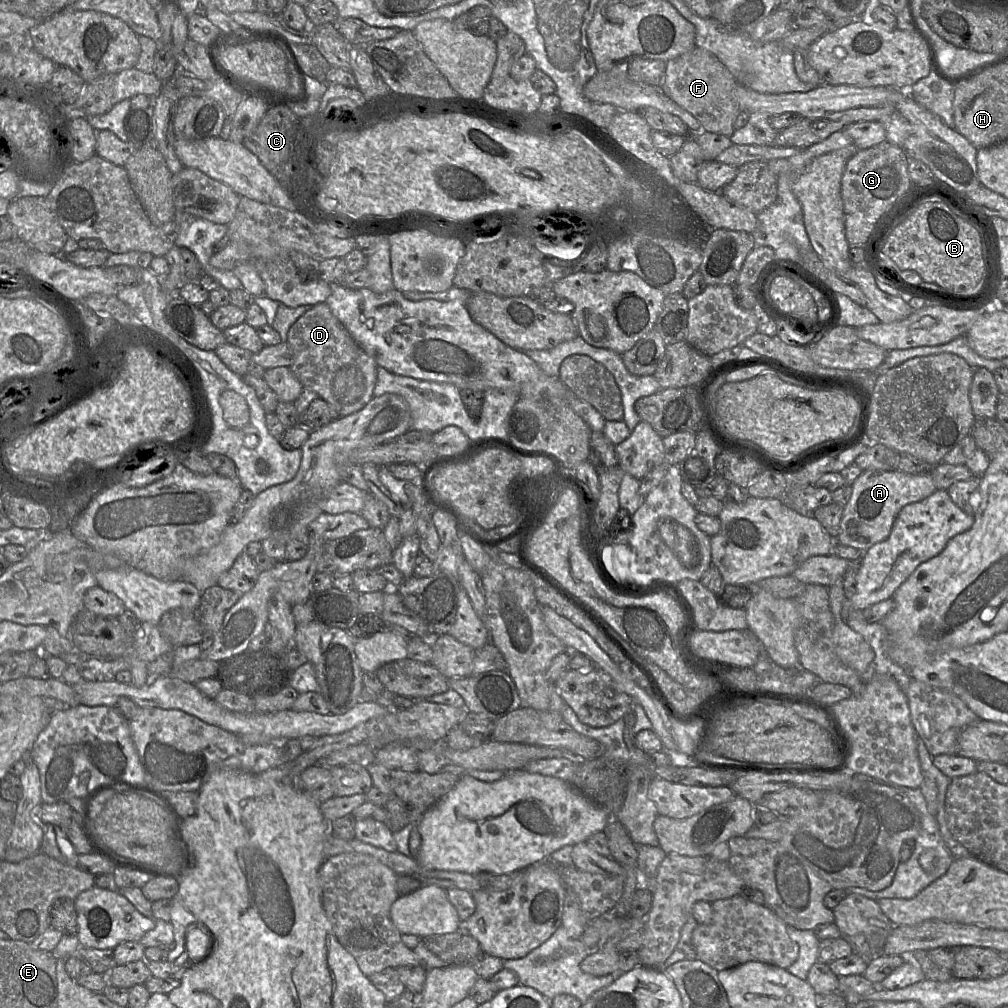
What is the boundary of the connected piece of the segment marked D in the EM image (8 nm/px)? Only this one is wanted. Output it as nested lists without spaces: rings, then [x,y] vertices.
[[[326,302],[314,305],[290,327],[287,343],[293,354],[290,369],[304,388],[316,392],[340,417],[356,413],[374,397],[377,364],[332,314]]]

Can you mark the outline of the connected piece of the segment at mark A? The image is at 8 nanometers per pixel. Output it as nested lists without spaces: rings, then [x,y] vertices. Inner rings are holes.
[[[865,470],[854,481],[850,500],[844,507],[838,538],[841,545],[851,546],[859,551],[867,551],[874,544],[886,540],[892,530],[900,510],[911,503],[921,501],[937,490],[930,472],[908,474],[899,470]]]

